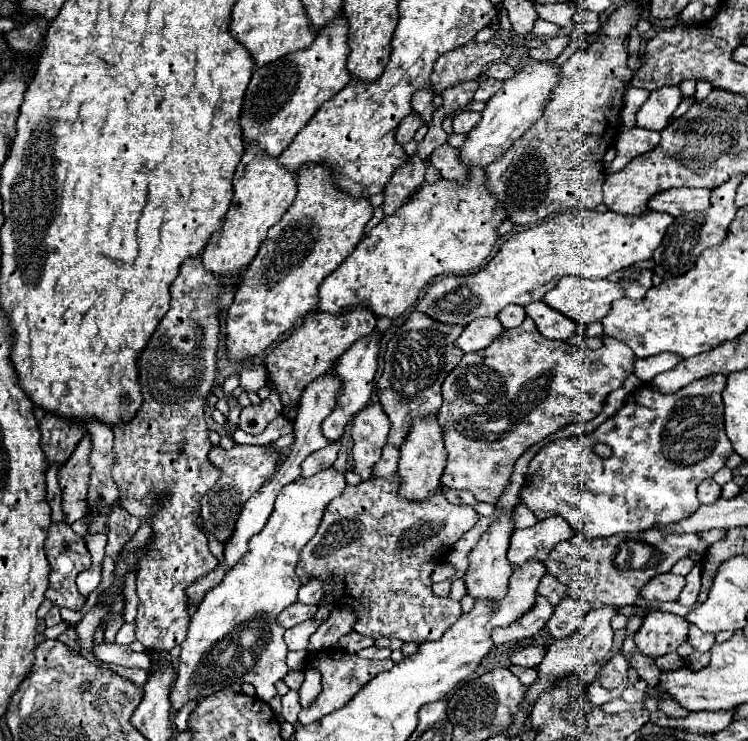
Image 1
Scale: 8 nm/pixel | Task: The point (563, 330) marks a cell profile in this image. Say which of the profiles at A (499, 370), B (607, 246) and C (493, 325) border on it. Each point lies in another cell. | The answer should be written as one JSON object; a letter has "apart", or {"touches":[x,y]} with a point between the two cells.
{"A":{"touches":[541,333]},"B":{"touches":[533,302]},"C":"apart"}

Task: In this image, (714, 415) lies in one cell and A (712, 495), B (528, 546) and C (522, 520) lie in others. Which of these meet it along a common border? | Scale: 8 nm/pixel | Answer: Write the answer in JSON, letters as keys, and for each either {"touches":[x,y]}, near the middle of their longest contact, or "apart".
{"A":{"touches":[698,486]},"B":{"touches":[563,518]},"C":{"touches":[529,509]}}

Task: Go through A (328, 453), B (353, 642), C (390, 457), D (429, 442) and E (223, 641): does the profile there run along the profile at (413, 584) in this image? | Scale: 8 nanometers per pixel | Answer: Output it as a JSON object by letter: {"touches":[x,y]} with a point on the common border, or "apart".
{"A":"apart","B":{"touches":[364,634]},"C":{"touches":[384,477]},"D":{"touches":[411,500]},"E":{"touches":[314,534]}}

